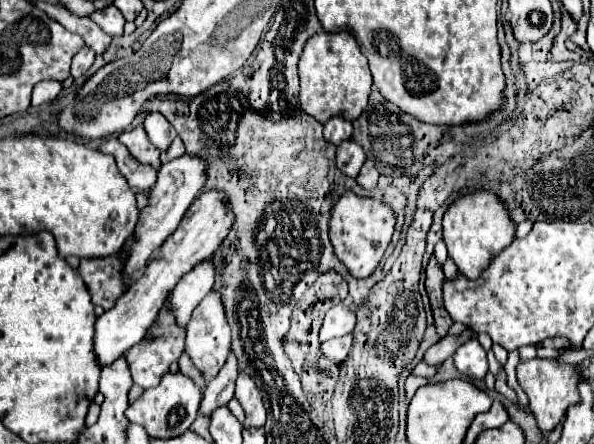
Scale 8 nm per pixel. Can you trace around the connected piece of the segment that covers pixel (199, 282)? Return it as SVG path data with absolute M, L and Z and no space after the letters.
M210 258L198 264L176 284L176 288L170 294L168 310L174 314L176 324L180 324L180 328L186 328L188 316L192 316L196 304L200 304L200 300L212 290L212 284L214 284L214 264Z

